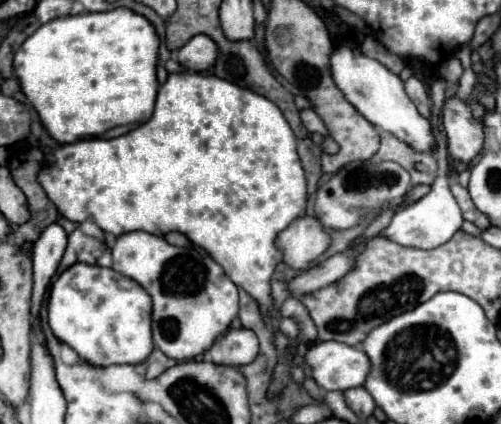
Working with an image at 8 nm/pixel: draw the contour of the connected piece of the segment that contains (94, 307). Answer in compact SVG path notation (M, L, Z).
M75 263L51 285L47 321L53 335L95 367L143 363L153 351L151 297L133 279L99 265Z

